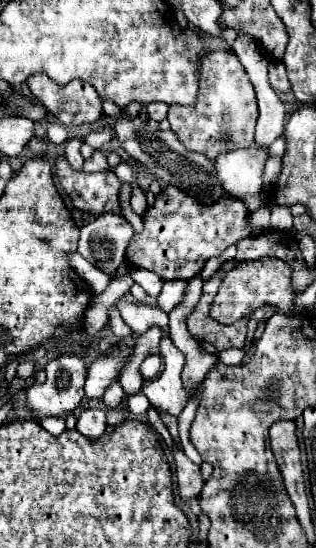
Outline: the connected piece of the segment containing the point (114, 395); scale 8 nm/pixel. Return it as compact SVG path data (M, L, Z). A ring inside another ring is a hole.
M113 381L113 387L105 391L105 395L103 395L103 401L105 401L105 403L107 403L107 407L111 409L111 407L117 407L117 405L121 403L121 399L123 399L123 397L125 397L125 393L123 393L123 387L119 385L119 381Z

